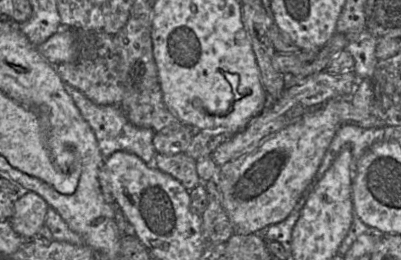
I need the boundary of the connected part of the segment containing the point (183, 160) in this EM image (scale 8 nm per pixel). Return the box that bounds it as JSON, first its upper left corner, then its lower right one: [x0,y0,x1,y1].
[155,153,201,191]

